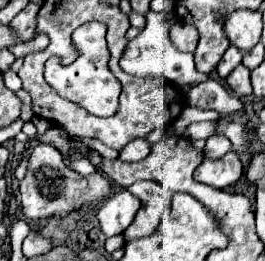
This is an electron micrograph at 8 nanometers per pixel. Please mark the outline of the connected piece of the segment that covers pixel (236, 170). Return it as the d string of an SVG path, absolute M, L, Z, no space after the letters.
M228 152L218 160L204 158L202 164L196 168L196 180L202 184L210 184L214 188L226 188L242 176L242 162L236 152Z

